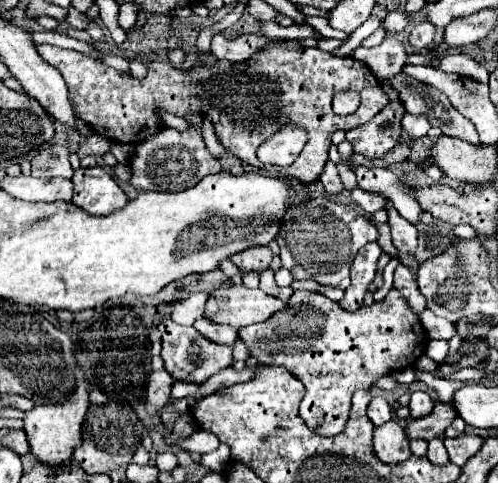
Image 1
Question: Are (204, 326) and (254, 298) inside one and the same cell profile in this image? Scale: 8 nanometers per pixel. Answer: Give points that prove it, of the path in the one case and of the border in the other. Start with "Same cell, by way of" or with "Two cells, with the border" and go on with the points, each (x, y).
Two cells, with the border (204, 316), (207, 319), (214, 321), (215, 323), (231, 325), (231, 327), (235, 327), (235, 329), (238, 330)

